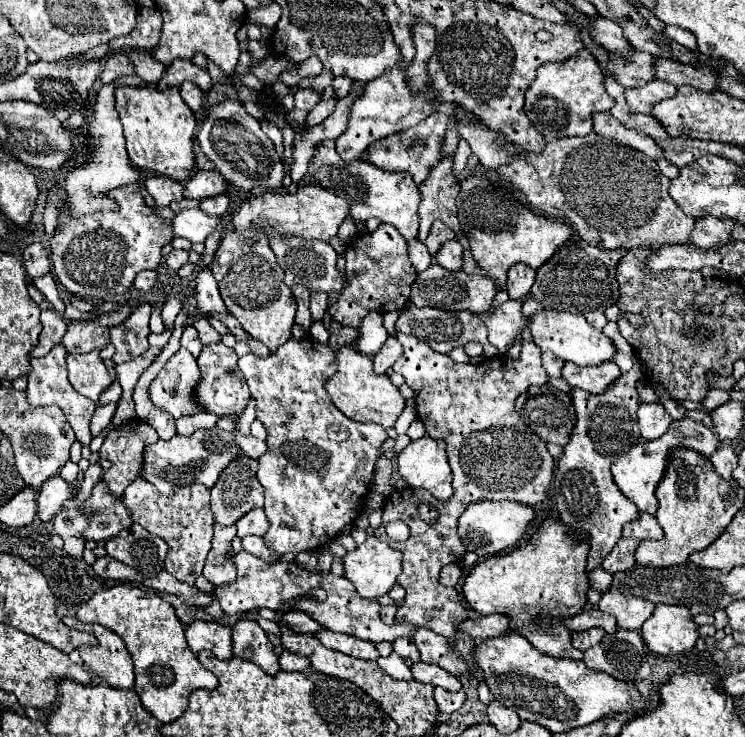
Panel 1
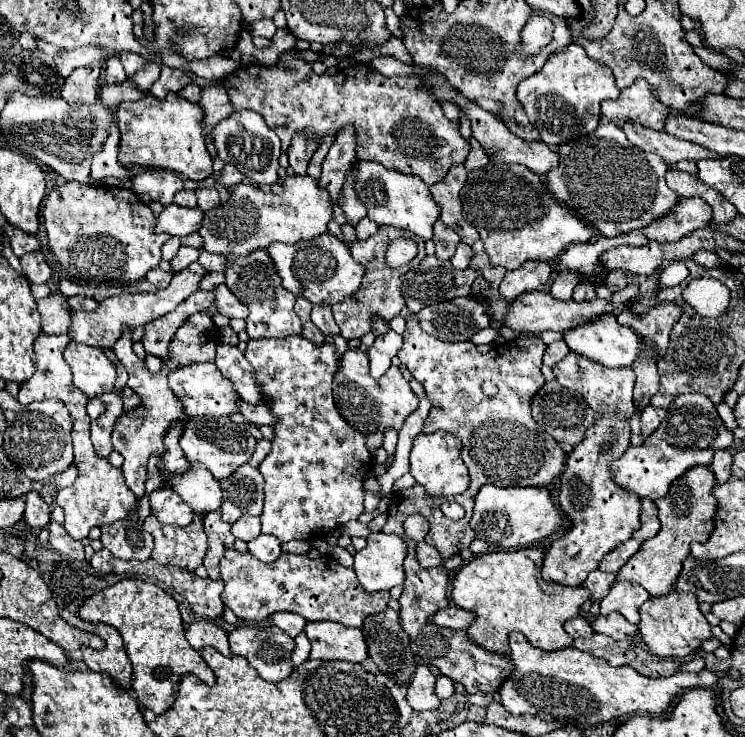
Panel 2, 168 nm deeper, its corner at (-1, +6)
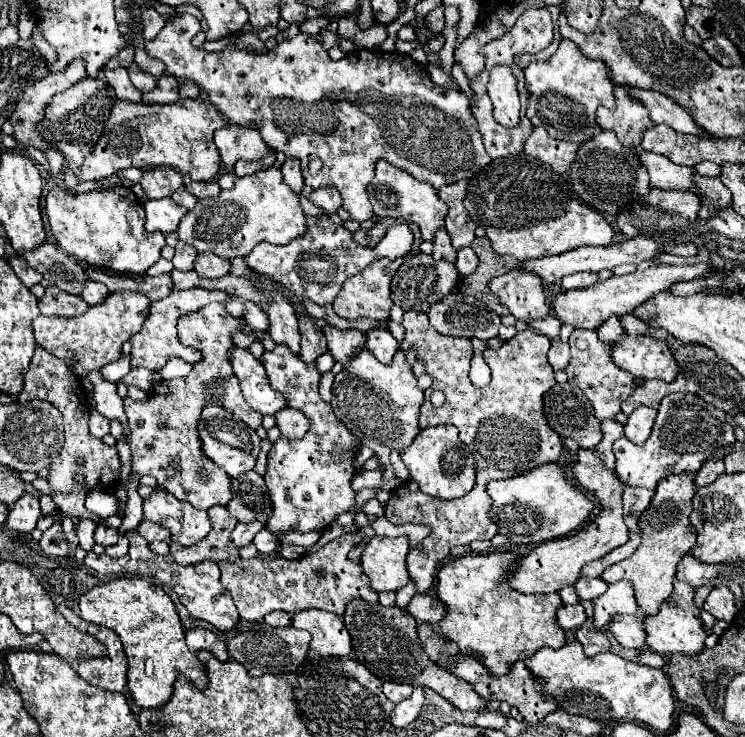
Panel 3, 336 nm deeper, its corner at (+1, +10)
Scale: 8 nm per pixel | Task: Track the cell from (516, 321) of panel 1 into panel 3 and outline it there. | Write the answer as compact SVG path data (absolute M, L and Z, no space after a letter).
M700 262L700 264L684 264L684 266L654 266L644 272L632 272L624 276L612 276L606 282L598 282L590 288L584 290L572 290L572 292L560 292L558 298L552 302L552 310L556 310L556 316L564 324L572 324L574 328L584 328L584 330L594 330L602 326L610 316L620 316L636 306L644 304L648 298L652 298L656 292L672 286L674 282L684 282L684 280L694 280L702 278L706 272L714 270L712 264Z

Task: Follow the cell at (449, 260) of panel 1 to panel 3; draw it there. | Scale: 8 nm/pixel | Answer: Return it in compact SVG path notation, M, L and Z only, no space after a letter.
M462 248L458 250L458 260L456 260L456 270L460 276L468 276L478 268L478 256L474 254L472 248Z

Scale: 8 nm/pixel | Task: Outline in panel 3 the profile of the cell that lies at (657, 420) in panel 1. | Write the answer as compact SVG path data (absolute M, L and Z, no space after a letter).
M638 406L630 416L628 422L624 424L624 436L634 442L634 444L642 444L648 440L650 430L654 426L654 418L656 418L656 410L648 408L648 406Z

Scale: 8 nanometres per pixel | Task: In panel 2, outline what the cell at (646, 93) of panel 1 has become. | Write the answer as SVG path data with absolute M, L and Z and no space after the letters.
M642 78L624 88L618 98L602 102L604 120L618 126L622 126L626 120L632 120L646 128L662 130L670 112L672 110L656 98L652 86L648 86L648 82L644 82Z

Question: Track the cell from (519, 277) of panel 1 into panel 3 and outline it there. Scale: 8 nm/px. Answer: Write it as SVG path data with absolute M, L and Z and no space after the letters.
M510 270L504 276L496 276L490 282L490 290L500 298L500 302L516 320L542 320L550 312L542 280L530 272Z

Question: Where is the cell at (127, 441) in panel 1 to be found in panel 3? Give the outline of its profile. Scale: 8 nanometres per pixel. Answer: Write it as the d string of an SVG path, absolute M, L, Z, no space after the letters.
M206 304L198 312L184 314L178 318L178 340L200 350L202 360L194 364L194 370L186 378L174 378L154 386L146 402L124 398L124 412L130 424L130 436L126 440L132 450L132 472L138 476L154 476L170 494L190 502L198 510L208 510L216 504L226 506L232 498L230 476L202 454L196 426L206 406L222 402L224 392L216 388L216 380L234 376L228 354L234 348L234 332L242 332L242 324L244 318L228 314L224 304Z

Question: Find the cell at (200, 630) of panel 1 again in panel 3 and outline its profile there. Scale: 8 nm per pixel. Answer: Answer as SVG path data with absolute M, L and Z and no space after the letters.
M194 628L186 632L186 644L192 652L200 652L200 650L208 650L210 654L214 654L214 658L218 658L220 662L228 660L228 650L224 640L220 640L218 634L214 634L212 630L204 630L204 628Z

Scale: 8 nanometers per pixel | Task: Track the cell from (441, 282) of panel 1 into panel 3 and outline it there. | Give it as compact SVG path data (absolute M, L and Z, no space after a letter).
M414 254L410 258L404 260L404 264L396 270L394 278L392 278L392 302L398 304L402 310L418 310L418 312L426 312L432 304L440 302L448 292L452 292L452 288L458 282L458 270L454 268L454 264L446 262L446 260L434 260L430 254Z

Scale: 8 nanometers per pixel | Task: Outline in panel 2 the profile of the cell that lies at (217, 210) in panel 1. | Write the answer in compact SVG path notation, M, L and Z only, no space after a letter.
M198 188L196 196L198 196L198 208L204 212L208 212L220 204L216 188Z

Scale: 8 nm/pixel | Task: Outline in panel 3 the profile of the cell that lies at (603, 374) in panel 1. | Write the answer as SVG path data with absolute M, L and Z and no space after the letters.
M574 330L568 344L572 350L572 360L566 366L568 382L582 388L586 398L592 402L598 420L612 420L614 414L620 412L622 402L634 392L636 378L630 376L626 370L620 370L612 362L612 356L610 356L612 346L608 342L602 342L596 330Z

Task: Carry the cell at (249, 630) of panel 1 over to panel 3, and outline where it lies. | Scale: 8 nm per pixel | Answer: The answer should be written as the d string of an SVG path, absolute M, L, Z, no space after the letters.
M258 624L250 632L240 632L228 642L230 658L240 662L248 670L250 676L294 672L306 660L308 650L310 650L310 634L306 630L298 630L294 626L272 628L266 624Z

